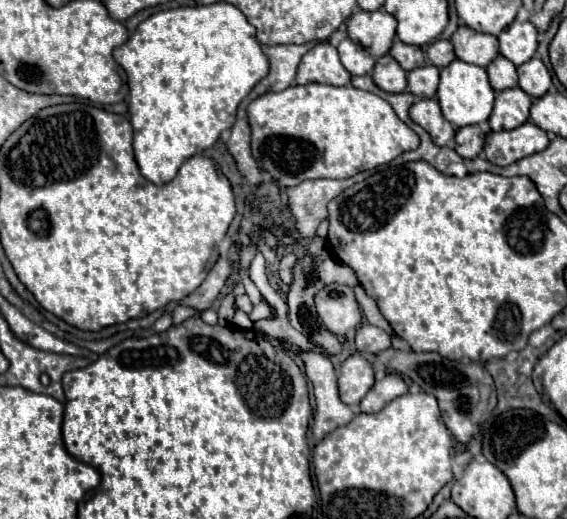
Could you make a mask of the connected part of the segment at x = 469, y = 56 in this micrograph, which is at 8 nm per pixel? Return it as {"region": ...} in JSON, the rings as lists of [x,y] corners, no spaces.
{"region":[[[460,26],[454,32],[452,44],[456,50],[456,58],[468,64],[486,68],[498,56],[498,38],[492,34],[476,32],[468,26]]]}

